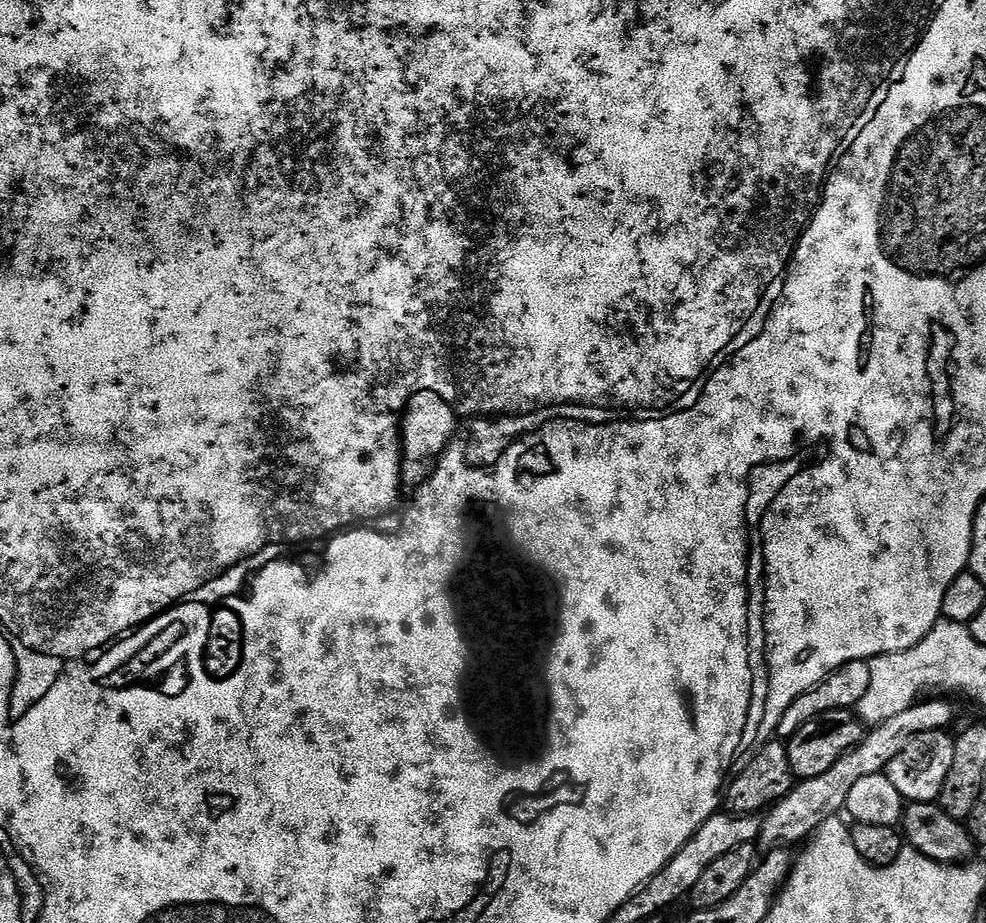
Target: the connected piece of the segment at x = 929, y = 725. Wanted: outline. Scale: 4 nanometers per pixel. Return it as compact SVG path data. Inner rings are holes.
M921 699L914 706L910 706L910 710L898 714L898 718L890 718L890 722L875 725L865 735L864 743L859 744L853 752L846 753L834 766L830 766L826 774L799 781L778 803L767 809L760 826L759 847L771 850L793 846L792 844L799 840L807 841L822 826L822 822L839 817L845 811L846 798L850 798L850 790L861 778L870 778L870 774L878 774L888 769L890 762L894 762L898 754L902 754L902 750L915 736L951 729L956 712L944 700L947 699Z

